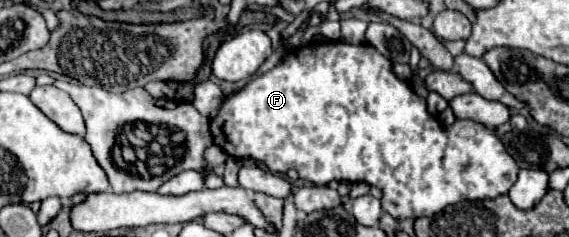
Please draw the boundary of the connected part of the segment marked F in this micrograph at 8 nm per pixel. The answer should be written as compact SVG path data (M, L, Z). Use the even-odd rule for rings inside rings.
M320 41L320 43L308 43L304 47L298 47L290 51L274 69L262 73L260 77L248 81L242 89L234 91L232 95L226 95L218 115L210 121L210 133L214 137L214 143L220 145L228 155L236 159L254 159L258 163L264 163L272 173L286 173L290 169L296 169L300 179L312 183L312 185L328 185L330 181L348 181L348 183L358 183L364 181L368 185L374 185L382 191L382 209L390 213L394 219L420 219L420 217L434 217L440 213L446 205L454 205L458 201L478 201L478 199L496 199L498 195L506 195L510 187L518 179L520 167L516 165L516 159L504 149L502 139L496 135L494 129L470 121L470 119L460 119L454 121L450 127L442 125L436 115L428 113L426 99L418 97L410 85L402 79L398 79L392 71L392 63L380 55L372 45L362 43L362 45L348 45L346 41Z

